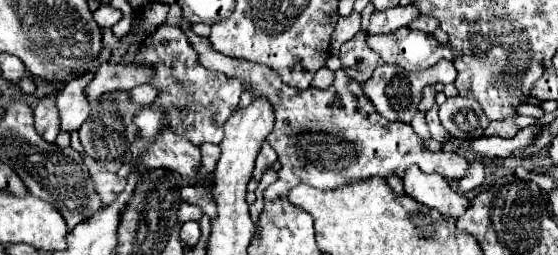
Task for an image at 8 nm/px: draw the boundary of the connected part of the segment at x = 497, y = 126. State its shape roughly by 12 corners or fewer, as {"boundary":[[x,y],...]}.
{"boundary":[[518,115],[514,121],[490,121],[484,137],[514,137],[534,117]]}

